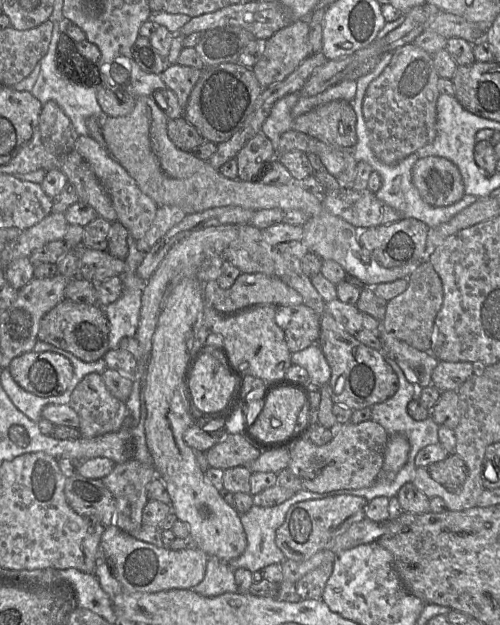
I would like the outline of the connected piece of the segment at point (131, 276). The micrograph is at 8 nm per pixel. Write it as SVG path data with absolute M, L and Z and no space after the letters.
M132 246L126 259L126 267L121 275L123 292L120 298L103 307L109 321L110 349L120 349L120 341L124 337L135 337L140 320L141 297L145 282L137 275L137 268L144 259L144 253Z

